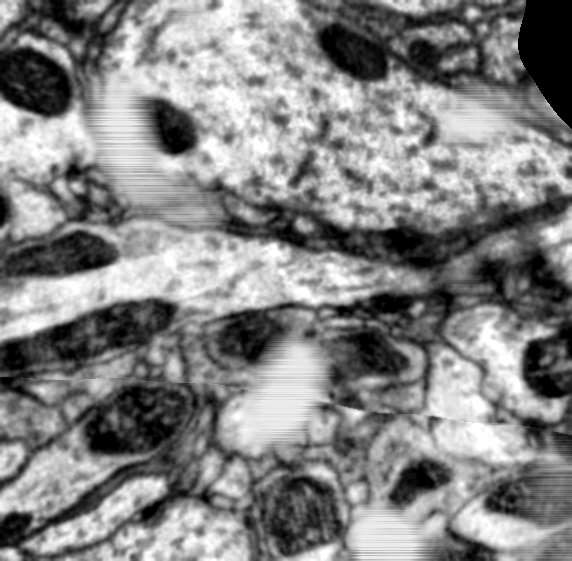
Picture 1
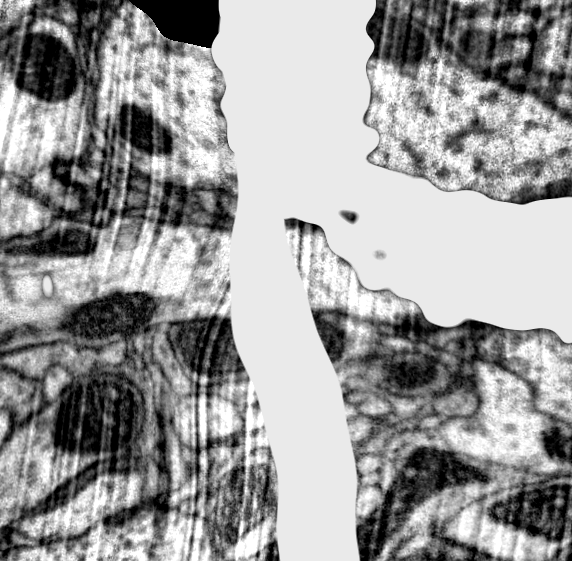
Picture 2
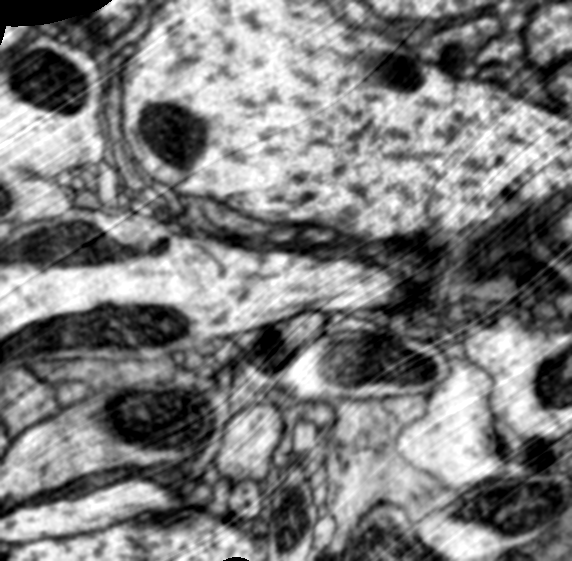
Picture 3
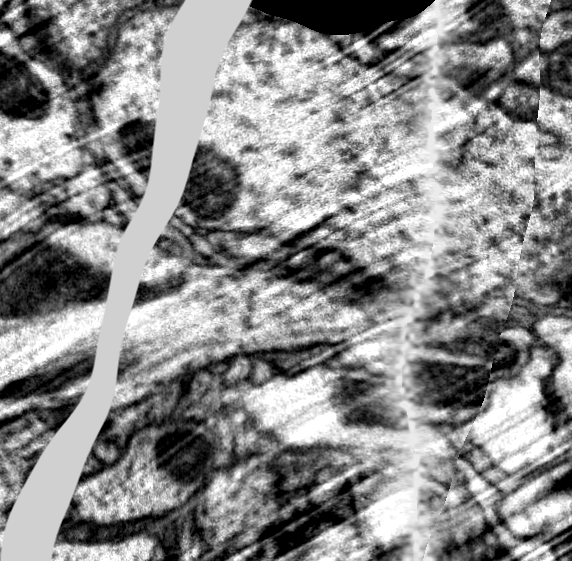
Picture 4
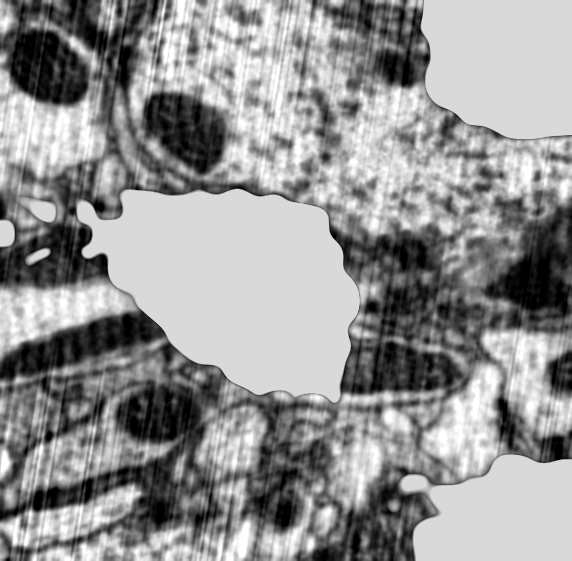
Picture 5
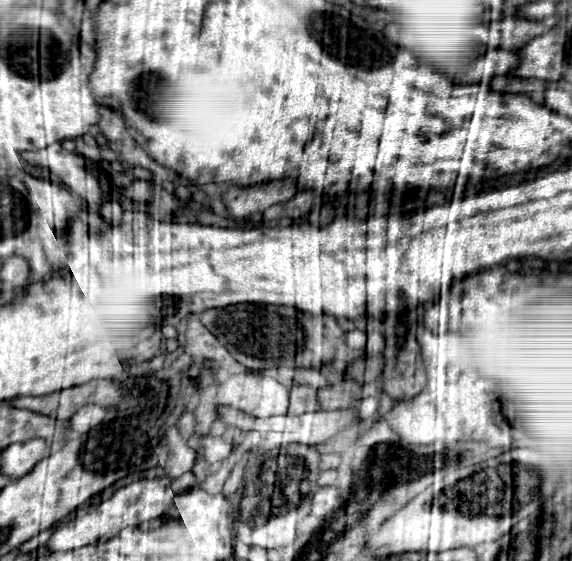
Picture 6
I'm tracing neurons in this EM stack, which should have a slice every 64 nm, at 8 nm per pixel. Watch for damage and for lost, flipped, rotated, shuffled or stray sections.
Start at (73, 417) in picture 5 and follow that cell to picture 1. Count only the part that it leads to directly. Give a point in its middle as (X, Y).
(74, 408)

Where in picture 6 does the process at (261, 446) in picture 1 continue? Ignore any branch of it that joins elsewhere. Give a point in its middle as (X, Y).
(264, 396)

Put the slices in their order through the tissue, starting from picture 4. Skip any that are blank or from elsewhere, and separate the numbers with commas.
4, 5, 3, 1, 2, 6

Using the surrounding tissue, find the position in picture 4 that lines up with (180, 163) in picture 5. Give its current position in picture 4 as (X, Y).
(187, 210)

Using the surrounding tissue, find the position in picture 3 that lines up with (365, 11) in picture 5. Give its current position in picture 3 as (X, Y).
(382, 22)

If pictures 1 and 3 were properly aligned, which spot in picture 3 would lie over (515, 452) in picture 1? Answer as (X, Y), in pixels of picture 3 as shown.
(476, 464)

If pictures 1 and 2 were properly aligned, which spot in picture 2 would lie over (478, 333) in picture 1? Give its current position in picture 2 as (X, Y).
(529, 350)

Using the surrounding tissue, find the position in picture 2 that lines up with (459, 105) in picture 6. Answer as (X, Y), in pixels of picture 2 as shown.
(474, 106)

